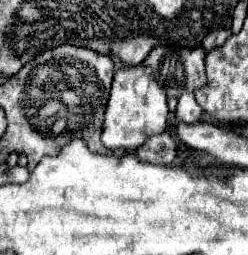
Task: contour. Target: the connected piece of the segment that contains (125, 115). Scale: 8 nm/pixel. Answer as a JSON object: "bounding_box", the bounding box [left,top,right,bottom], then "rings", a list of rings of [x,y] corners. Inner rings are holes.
{"bounding_box":[102,65,168,151],"rings":[[[144,65],[138,67],[122,67],[114,73],[110,99],[104,113],[104,129],[102,143],[108,149],[128,149],[136,151],[144,141],[156,133],[164,133],[168,123],[168,107],[166,95],[160,85],[154,81],[152,71]]]}

